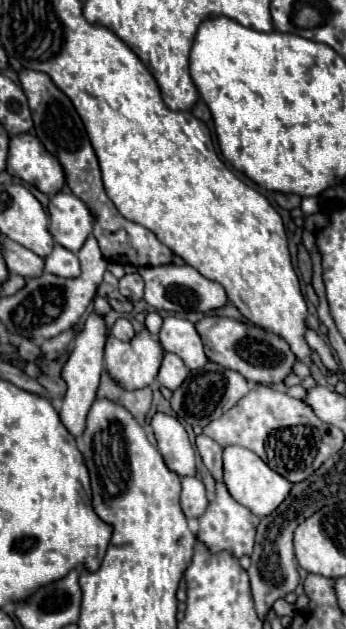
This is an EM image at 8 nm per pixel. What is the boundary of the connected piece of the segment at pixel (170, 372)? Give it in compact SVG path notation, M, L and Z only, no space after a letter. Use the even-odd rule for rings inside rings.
M166 354L160 366L160 372L158 372L158 382L174 392L186 380L186 376L188 376L188 368L180 360L180 356Z

